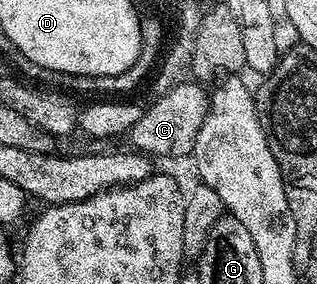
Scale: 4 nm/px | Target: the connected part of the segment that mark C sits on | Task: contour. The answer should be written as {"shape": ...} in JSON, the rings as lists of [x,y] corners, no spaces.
{"shape":[[[188,81],[177,85],[169,93],[154,98],[149,107],[143,109],[142,117],[134,124],[127,139],[134,150],[150,157],[183,157],[190,156],[195,149],[197,135],[201,129],[201,123],[207,118],[210,109],[210,98],[202,84]]]}

